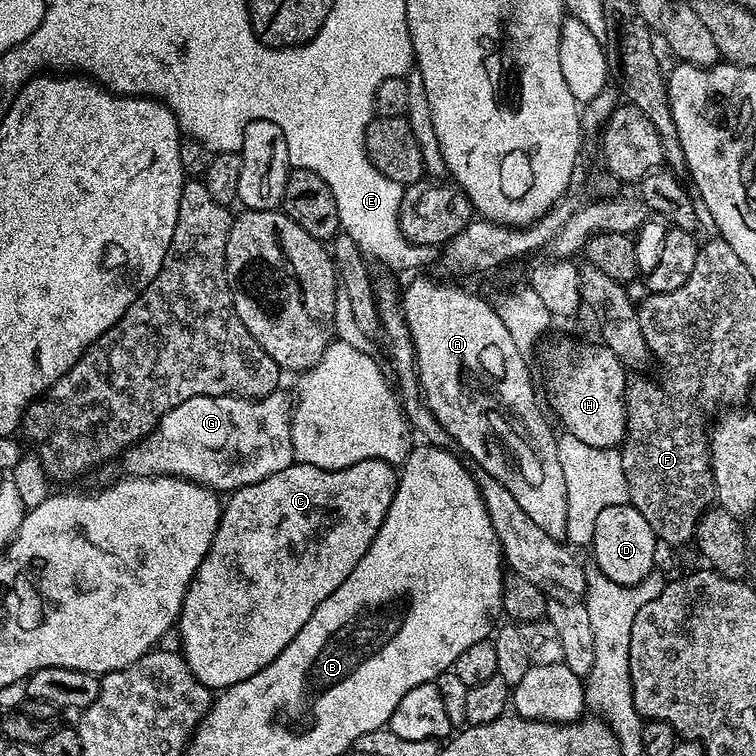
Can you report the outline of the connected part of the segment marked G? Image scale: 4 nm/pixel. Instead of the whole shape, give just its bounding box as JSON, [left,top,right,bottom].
[122,390,296,494]

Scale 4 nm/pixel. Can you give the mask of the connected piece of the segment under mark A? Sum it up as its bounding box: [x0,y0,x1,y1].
[402,280,566,541]

